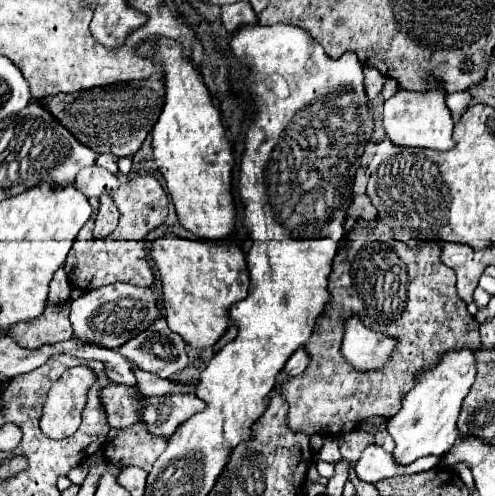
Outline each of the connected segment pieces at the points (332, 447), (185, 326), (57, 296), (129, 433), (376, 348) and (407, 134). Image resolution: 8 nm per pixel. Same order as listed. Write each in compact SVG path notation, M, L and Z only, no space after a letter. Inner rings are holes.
M326 438L324 446L318 450L320 454L320 460L324 462L338 462L342 456L340 456L340 450L338 450L338 440L336 438Z
M172 234L152 242L150 256L162 278L166 322L172 332L180 334L192 348L214 346L230 328L228 310L234 302L244 300L250 286L244 252L238 246L216 246L208 242L188 242Z
M65 263L62 265L62 268L58 268L56 272L54 272L54 278L50 280L50 296L48 296L48 300L52 302L52 304L62 304L62 302L66 302L66 300L70 300L70 282L68 282L68 276L66 276L66 272L64 272Z
M134 424L122 430L110 430L104 442L104 456L108 460L122 460L128 466L152 470L154 460L166 448L166 438L156 438L146 432L144 424Z
M352 316L346 320L342 354L358 370L380 370L396 343L394 338L368 330L358 316Z
M434 86L428 92L408 92L400 90L390 100L384 102L384 130L388 140L396 146L412 146L412 148L434 148L434 150L450 150L454 148L452 140L452 114L444 102L446 92L440 86Z

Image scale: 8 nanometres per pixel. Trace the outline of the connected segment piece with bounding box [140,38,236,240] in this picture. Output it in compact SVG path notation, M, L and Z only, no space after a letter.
M158 38L140 54L150 56L166 72L166 104L152 130L154 162L166 180L166 188L176 206L178 222L198 238L222 240L236 228L236 206L232 196L232 148L214 108L208 88L196 66L182 56L182 46L170 38Z

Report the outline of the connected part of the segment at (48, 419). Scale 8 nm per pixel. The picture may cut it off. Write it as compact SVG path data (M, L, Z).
M70 368L62 374L62 378L50 388L42 418L40 430L54 440L68 438L79 428L80 414L86 406L86 392L96 381L96 376L84 368Z

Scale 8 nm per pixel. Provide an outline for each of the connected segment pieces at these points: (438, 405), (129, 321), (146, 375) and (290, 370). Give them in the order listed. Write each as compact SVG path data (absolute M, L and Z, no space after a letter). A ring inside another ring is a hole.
M454 348L446 356L442 354L438 362L416 374L416 386L412 386L402 396L402 408L396 416L388 420L388 432L396 442L394 460L398 464L412 464L422 456L438 456L454 448L464 436L458 432L456 423L466 394L474 384L476 358L470 348Z
M126 282L102 286L98 290L88 290L72 302L70 310L70 322L76 338L112 350L146 330L146 326L150 326L150 322L156 320L160 320L160 308L152 288L142 288Z
M132 366L132 372L138 380L138 390L144 394L144 396L166 396L166 394L172 394L172 392L178 392L178 394L194 394L196 386L184 386L184 384L174 384L170 380L162 380L158 378L156 374L150 374L150 372L144 372L144 370L138 370L136 366Z
M300 348L300 350L296 350L296 352L292 354L292 358L286 362L284 372L286 372L288 376L298 376L298 374L302 374L302 372L306 370L308 364L310 364L310 356L306 354L304 348Z

